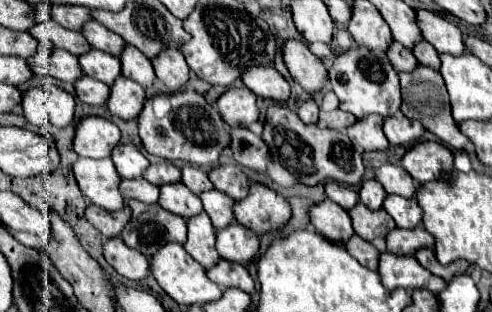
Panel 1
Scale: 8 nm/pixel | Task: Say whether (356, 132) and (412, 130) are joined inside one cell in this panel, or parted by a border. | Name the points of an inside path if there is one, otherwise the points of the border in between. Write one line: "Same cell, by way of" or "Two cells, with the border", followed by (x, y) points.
Two cells, with the border (383, 118), (383, 133), (385, 133), (391, 145)

